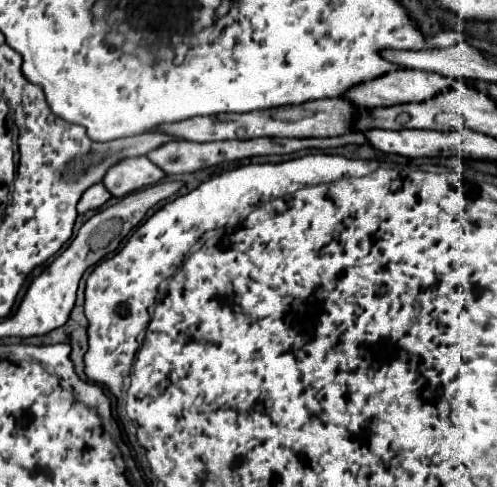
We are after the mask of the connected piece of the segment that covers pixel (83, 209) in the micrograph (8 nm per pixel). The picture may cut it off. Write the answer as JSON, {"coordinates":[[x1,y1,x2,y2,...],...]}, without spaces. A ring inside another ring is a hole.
{"coordinates":[[95,183,91,185,85,195,81,195,79,203,77,203,77,211,79,213,87,213,87,211,97,211,99,207,103,207,107,201,111,199,111,193,105,189,103,183]]}

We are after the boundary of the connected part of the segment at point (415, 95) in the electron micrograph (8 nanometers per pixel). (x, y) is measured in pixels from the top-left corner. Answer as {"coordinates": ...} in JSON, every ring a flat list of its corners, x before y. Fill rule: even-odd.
{"coordinates":[[405,69,405,71,389,71,387,75,381,75,379,79,371,79,371,83,359,83,359,87,351,87,347,95,341,95,343,99,351,99,351,103,357,103,359,107,387,107,397,103,417,103,435,97,443,89,451,87,451,81,437,73,417,71,417,69]]}

